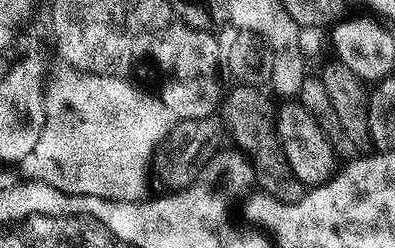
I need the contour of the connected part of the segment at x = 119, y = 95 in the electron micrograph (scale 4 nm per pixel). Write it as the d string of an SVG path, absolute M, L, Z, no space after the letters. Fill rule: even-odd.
M78 72L77 77L61 77L58 81L50 80L45 91L45 122L43 131L39 135L39 143L35 143L32 164L37 164L36 176L45 185L52 189L57 189L61 193L69 193L71 196L79 197L98 197L104 201L140 201L146 196L149 189L149 160L153 157L153 148L157 141L161 141L170 136L171 130L175 124L175 119L171 111L161 102L160 96L144 93L141 89L136 89L129 81L124 81L117 75L102 75L100 73L82 73Z

